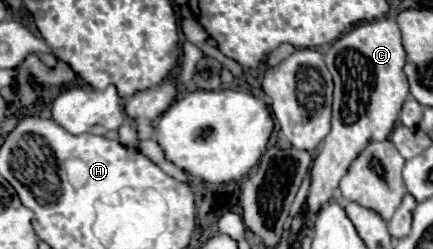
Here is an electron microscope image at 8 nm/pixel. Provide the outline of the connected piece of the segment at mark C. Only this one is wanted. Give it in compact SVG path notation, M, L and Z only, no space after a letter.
M381 18L351 28L331 44L325 54L325 64L335 82L333 118L331 132L325 136L323 146L311 166L313 180L305 202L309 216L331 200L339 180L347 172L349 164L357 158L359 150L363 150L369 140L385 140L389 136L409 94L407 78L403 74L405 50L395 20Z

